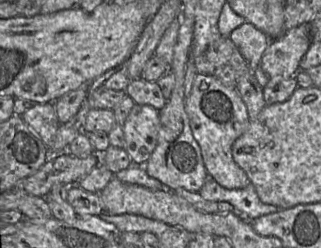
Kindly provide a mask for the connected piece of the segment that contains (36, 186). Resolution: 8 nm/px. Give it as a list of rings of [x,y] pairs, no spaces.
[[[66,152],[54,155],[36,173],[22,181],[22,188],[27,194],[45,197],[56,183],[76,184],[98,164],[98,154],[94,152],[86,158]]]

